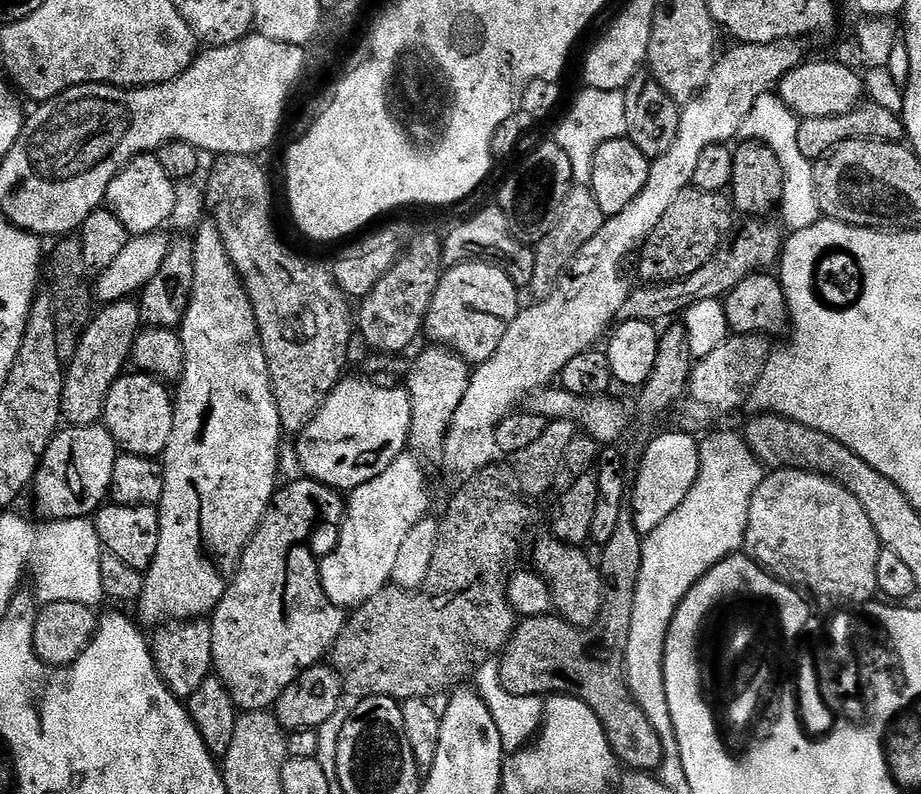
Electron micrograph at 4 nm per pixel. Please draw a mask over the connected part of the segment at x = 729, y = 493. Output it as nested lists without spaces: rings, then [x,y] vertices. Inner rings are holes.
[[[720,430],[705,440],[701,439],[699,445],[700,469],[690,494],[686,494],[682,506],[678,506],[662,526],[647,533],[642,540],[642,558],[647,562],[647,571],[659,572],[665,568],[682,582],[687,581],[687,576],[695,577],[707,572],[712,565],[733,555],[734,550],[743,545],[744,532],[748,528],[745,514],[766,475],[764,465],[748,448],[743,435],[730,438],[730,430]],[[728,444],[732,444],[732,468],[726,468]]]

